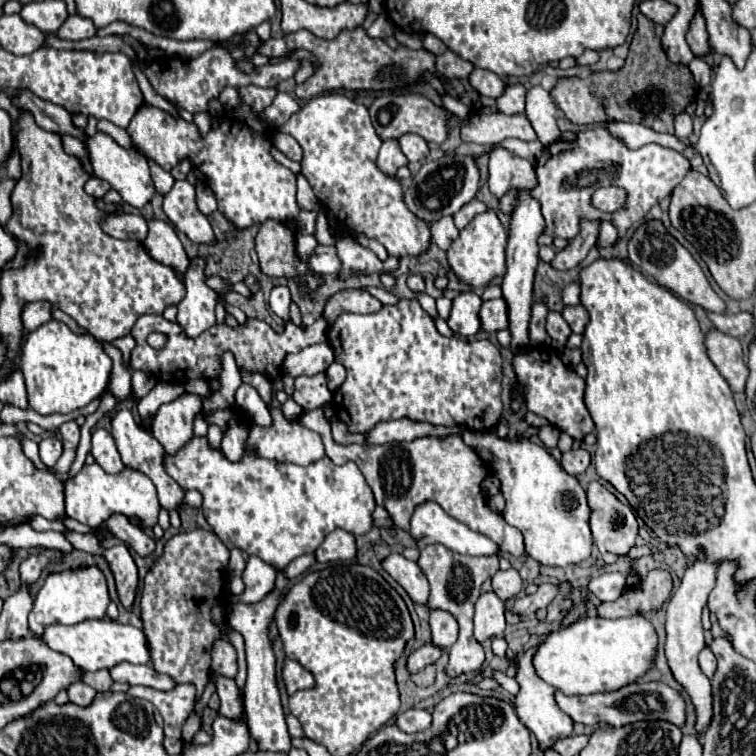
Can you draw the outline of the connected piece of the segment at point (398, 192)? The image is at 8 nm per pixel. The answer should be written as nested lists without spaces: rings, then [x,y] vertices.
[[[321,94],[321,96],[311,98],[297,114],[293,114],[279,128],[279,132],[291,134],[299,142],[303,150],[301,172],[311,184],[317,200],[333,216],[333,222],[339,234],[349,234],[353,238],[357,234],[363,234],[365,238],[381,242],[387,248],[389,256],[395,256],[395,258],[403,258],[403,256],[419,258],[421,254],[427,252],[431,244],[431,228],[427,226],[425,220],[409,212],[403,200],[403,188],[401,188],[399,178],[393,178],[377,168],[377,152],[381,148],[381,138],[373,130],[369,112],[363,104],[357,104],[355,100],[349,100],[343,94]]]

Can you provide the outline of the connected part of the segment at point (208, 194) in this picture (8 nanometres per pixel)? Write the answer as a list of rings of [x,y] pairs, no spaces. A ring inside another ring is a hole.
[[[199,184],[199,186],[197,186],[197,208],[199,208],[205,216],[209,216],[209,214],[213,214],[213,212],[217,210],[217,200],[215,200],[211,188],[205,186],[205,184]]]

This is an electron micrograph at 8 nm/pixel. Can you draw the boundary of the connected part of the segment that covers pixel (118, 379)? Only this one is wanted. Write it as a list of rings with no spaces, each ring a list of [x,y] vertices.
[[[101,342],[105,348],[105,354],[109,354],[109,358],[113,360],[113,370],[111,370],[111,378],[109,378],[109,386],[107,390],[117,398],[117,400],[127,400],[133,396],[133,388],[131,388],[131,372],[123,362],[123,356],[115,356],[117,350],[111,342]]]

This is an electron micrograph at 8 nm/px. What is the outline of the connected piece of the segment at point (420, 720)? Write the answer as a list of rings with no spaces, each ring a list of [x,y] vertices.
[[[405,710],[397,714],[397,726],[407,732],[407,734],[415,734],[415,732],[423,732],[425,728],[429,728],[431,724],[431,714],[427,710]]]

